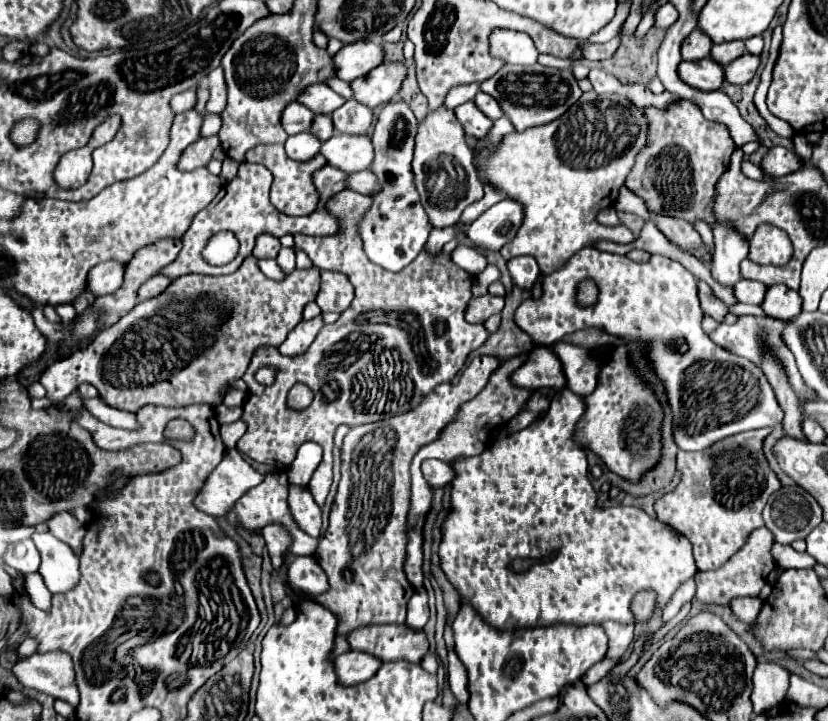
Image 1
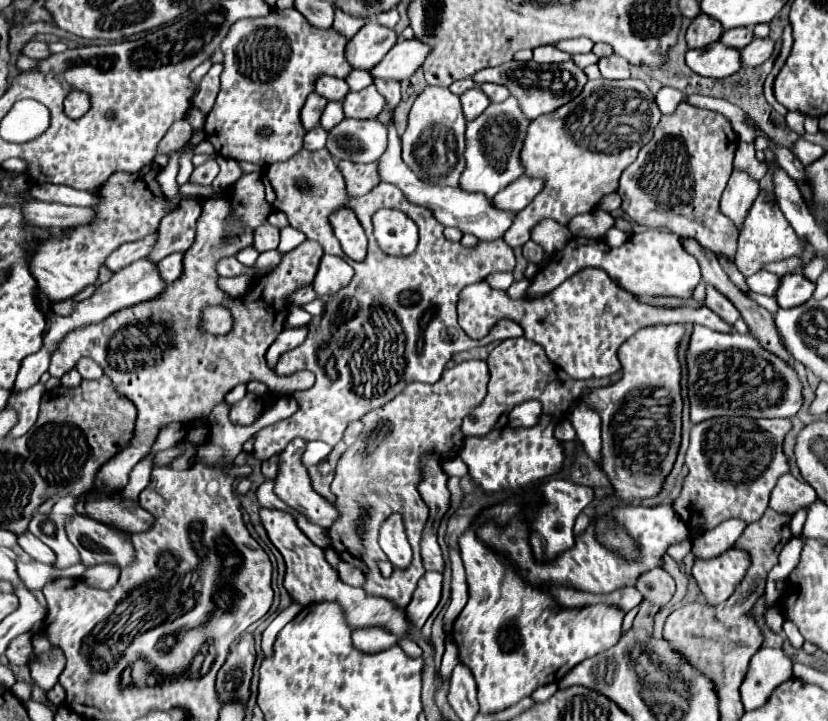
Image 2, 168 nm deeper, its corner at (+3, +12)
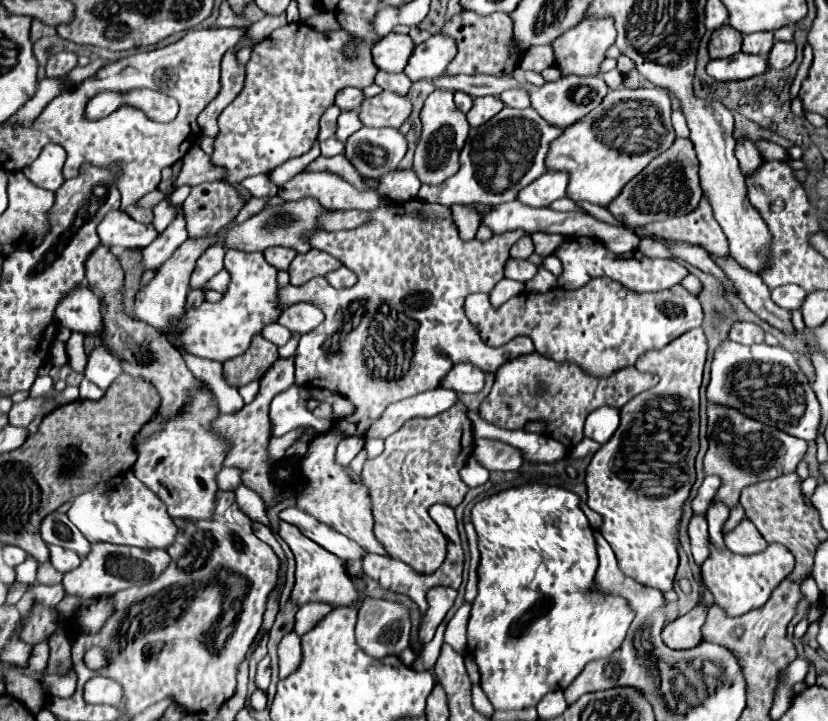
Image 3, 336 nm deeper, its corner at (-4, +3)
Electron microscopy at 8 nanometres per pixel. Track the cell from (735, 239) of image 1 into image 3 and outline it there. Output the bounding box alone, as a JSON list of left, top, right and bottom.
[736,138,762,176]

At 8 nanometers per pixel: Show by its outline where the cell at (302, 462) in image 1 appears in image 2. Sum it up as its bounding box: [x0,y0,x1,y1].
[303,441,333,467]

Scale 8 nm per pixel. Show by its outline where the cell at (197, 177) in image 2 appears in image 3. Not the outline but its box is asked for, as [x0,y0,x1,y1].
[184,182,246,238]

